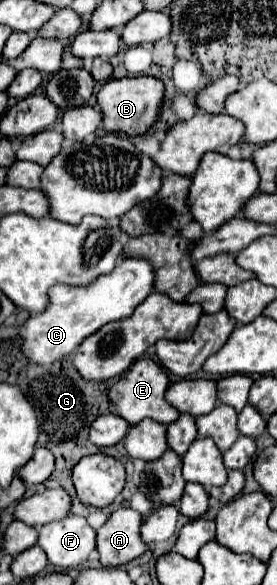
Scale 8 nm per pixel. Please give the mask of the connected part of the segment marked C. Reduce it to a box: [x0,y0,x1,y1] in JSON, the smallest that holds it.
[20,257,154,365]

